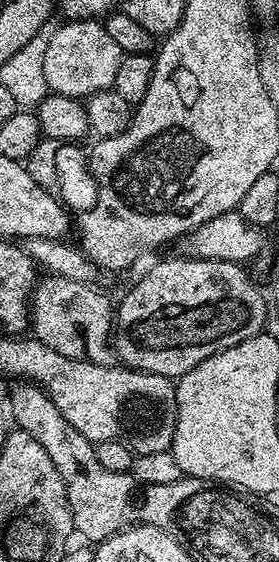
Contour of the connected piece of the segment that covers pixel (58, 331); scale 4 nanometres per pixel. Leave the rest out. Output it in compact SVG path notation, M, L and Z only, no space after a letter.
M44 276L37 281L30 299L30 330L36 341L54 348L62 356L109 365L114 358L110 327L114 322L114 302L95 285L78 280Z

